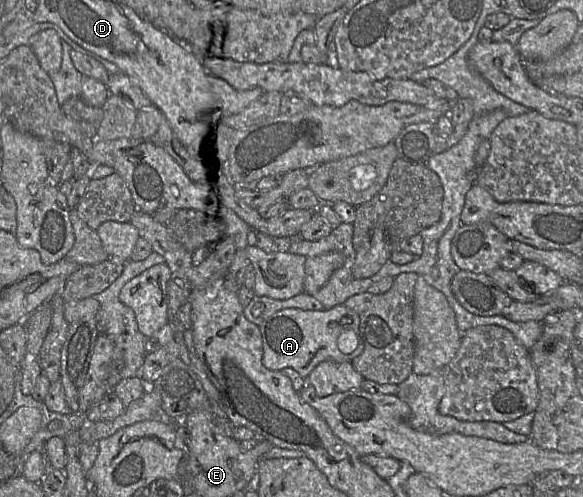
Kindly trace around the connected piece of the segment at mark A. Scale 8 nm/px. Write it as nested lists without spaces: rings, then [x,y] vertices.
[[[344,304],[323,310],[282,309],[259,326],[263,365],[269,370],[278,371],[290,367],[303,378],[308,378],[311,371],[323,361],[351,362],[364,349],[359,324],[358,313]]]

